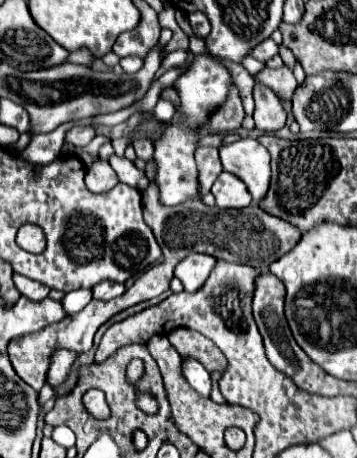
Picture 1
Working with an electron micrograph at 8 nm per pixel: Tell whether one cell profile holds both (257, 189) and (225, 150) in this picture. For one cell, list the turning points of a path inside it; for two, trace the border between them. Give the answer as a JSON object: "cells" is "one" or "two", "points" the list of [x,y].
{"cells":"one","points":[[247,174]]}

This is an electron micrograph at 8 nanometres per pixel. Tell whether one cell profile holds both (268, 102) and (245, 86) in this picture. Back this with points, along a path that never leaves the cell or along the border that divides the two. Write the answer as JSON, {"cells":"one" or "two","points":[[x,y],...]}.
{"cells":"two","points":[[253,116],[254,109],[256,108],[256,103],[254,101],[254,87],[256,85],[256,82]]}

